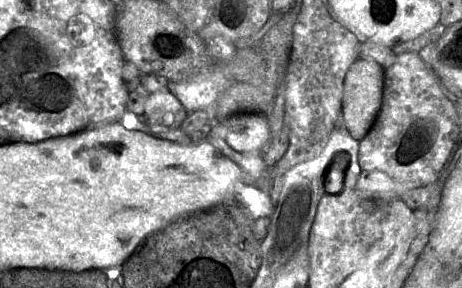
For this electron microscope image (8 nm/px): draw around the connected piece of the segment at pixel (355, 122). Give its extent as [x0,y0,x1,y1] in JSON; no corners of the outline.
[342,58,384,142]

